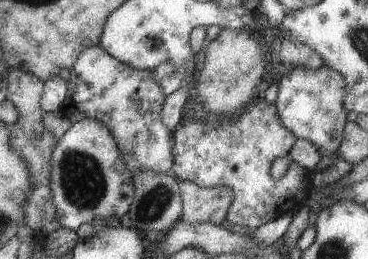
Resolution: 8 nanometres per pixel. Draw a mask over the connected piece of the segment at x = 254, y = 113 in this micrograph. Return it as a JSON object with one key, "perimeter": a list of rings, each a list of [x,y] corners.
{"perimeter":[[[257,100],[242,115],[230,119],[218,118],[216,121],[211,121],[209,118],[206,119],[206,123],[202,123],[202,121],[184,123],[183,121],[175,128],[175,145],[171,151],[175,164],[172,171],[174,171],[178,181],[185,180],[202,188],[230,187],[234,193],[234,198],[232,199],[232,206],[228,209],[226,221],[230,225],[240,225],[240,227],[255,230],[258,225],[271,222],[280,213],[284,213],[286,211],[284,203],[288,203],[288,201],[294,201],[294,211],[298,211],[304,206],[307,192],[312,187],[308,171],[300,164],[291,161],[279,179],[274,179],[270,175],[270,167],[273,161],[286,156],[296,139],[295,135],[292,135],[292,132],[280,123],[274,104],[268,105],[263,100]]]}

